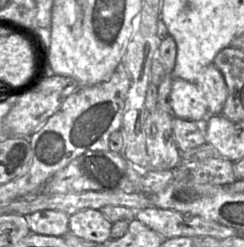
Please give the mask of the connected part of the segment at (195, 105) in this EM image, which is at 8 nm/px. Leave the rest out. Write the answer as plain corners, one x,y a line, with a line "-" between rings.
173,78
171,106
173,117
183,120
198,121
210,115
207,101
197,84
181,78

